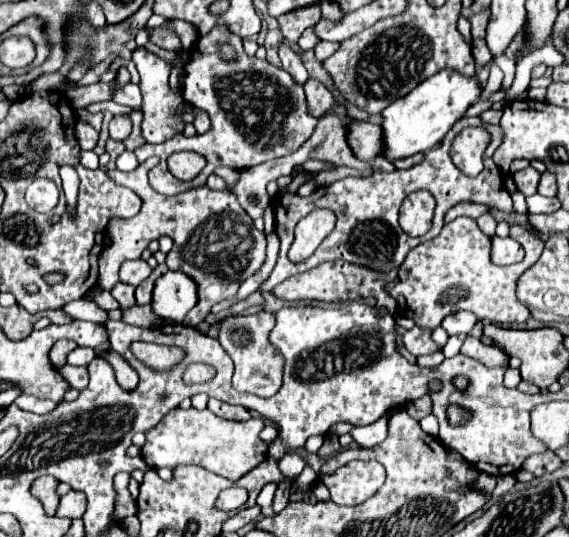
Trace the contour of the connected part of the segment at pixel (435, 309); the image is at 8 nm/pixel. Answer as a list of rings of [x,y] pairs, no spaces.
[[[455,218],[445,224],[435,240],[415,246],[399,268],[399,280],[389,294],[399,304],[399,314],[411,318],[415,326],[435,330],[447,314],[467,310],[479,320],[493,320],[495,324],[523,324],[531,314],[517,298],[517,282],[521,274],[531,268],[541,252],[541,238],[521,226],[511,228],[515,238],[525,248],[525,258],[517,264],[497,266],[491,262],[491,240],[485,236],[473,218]]]

